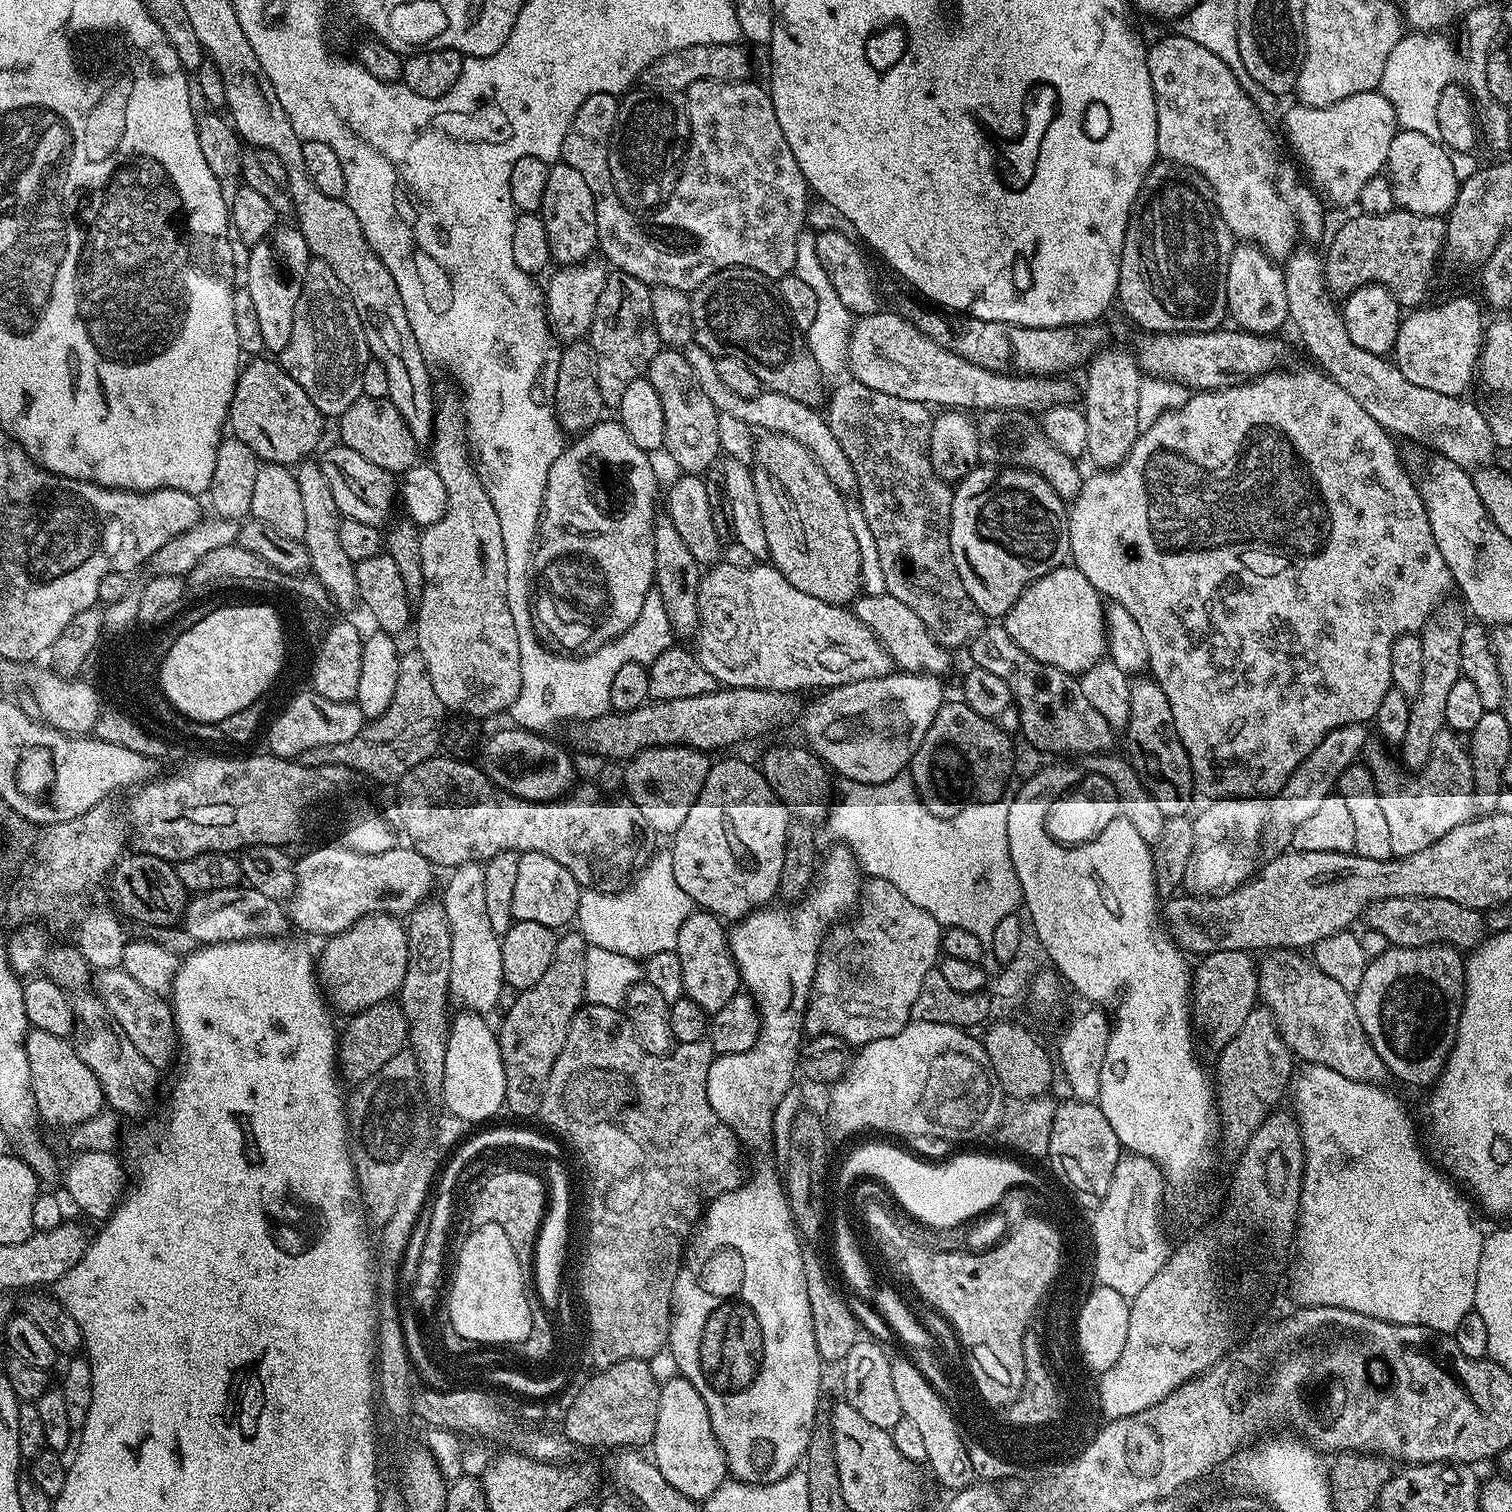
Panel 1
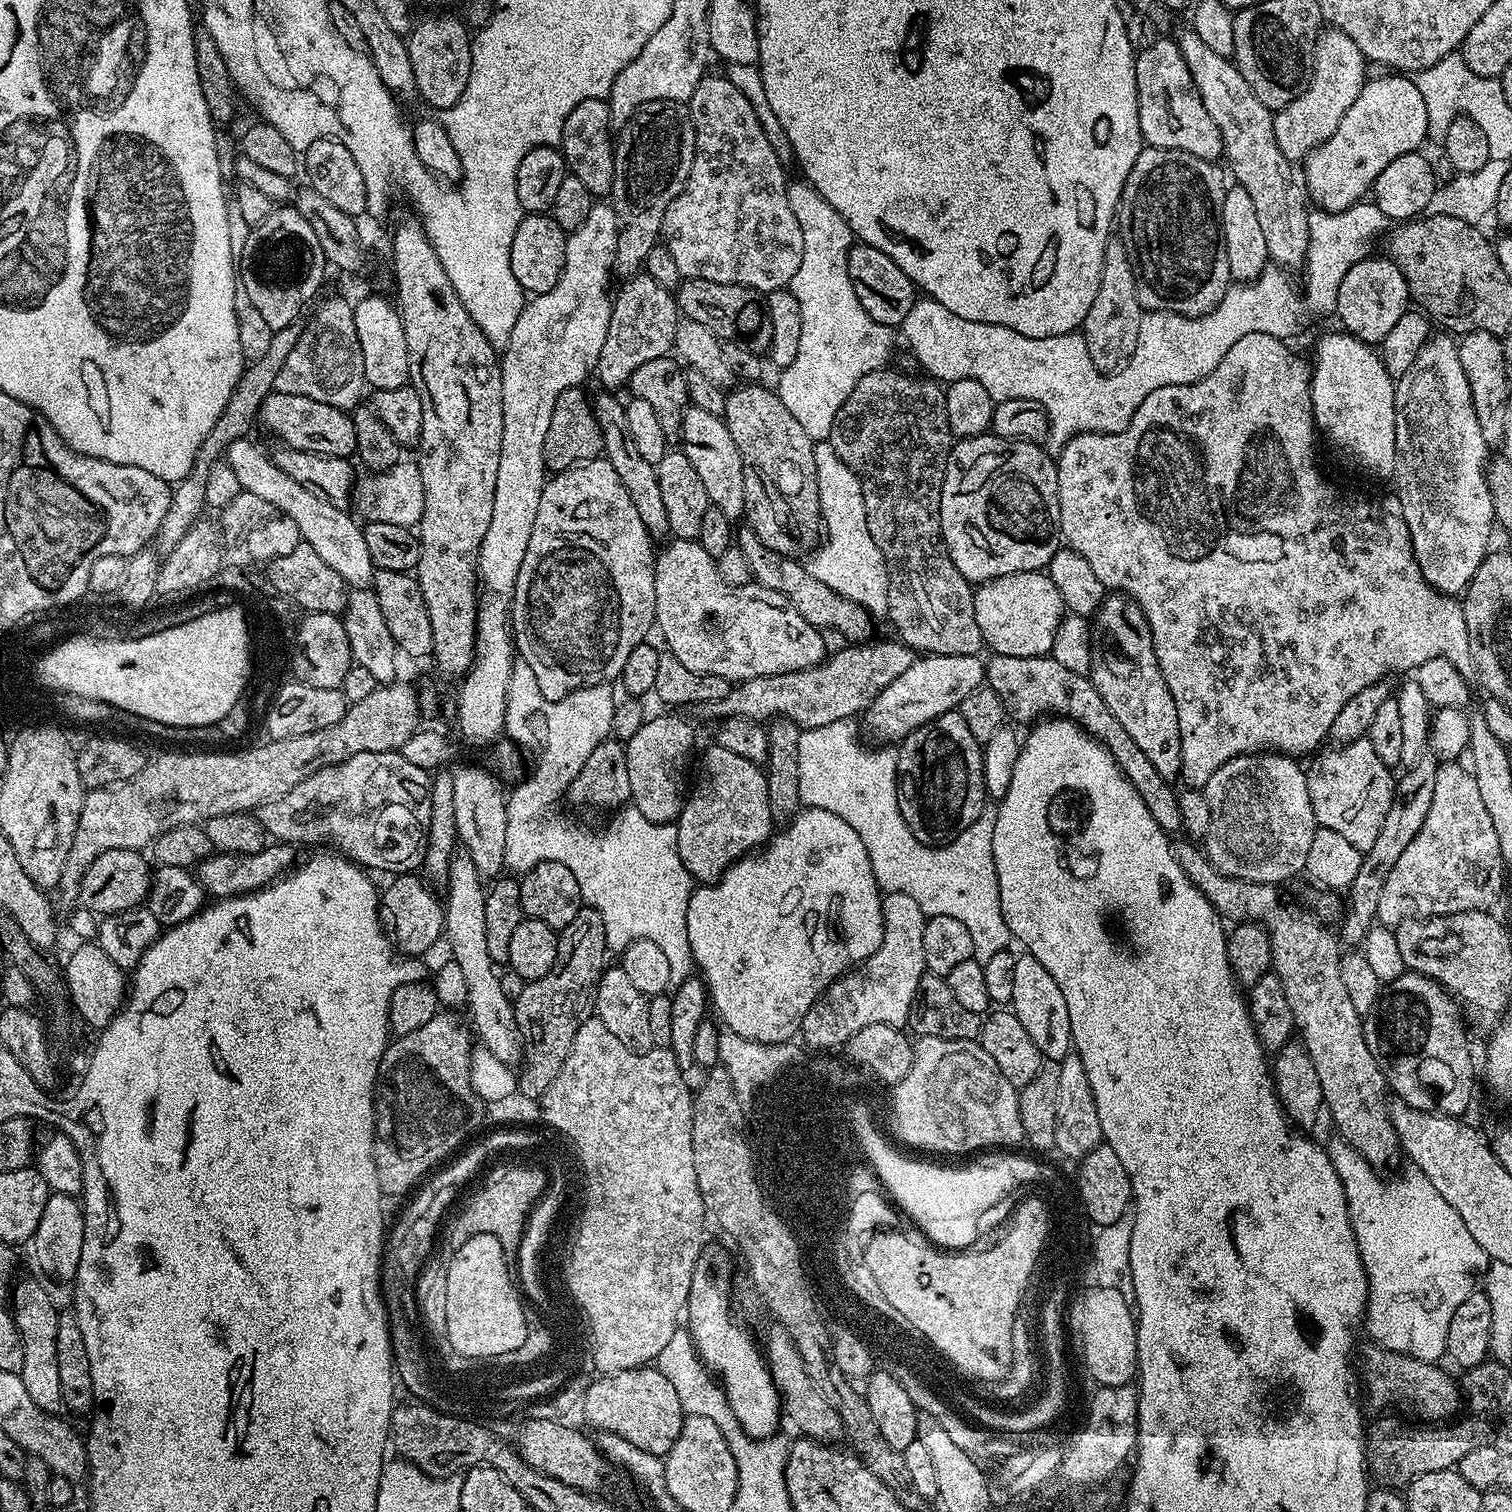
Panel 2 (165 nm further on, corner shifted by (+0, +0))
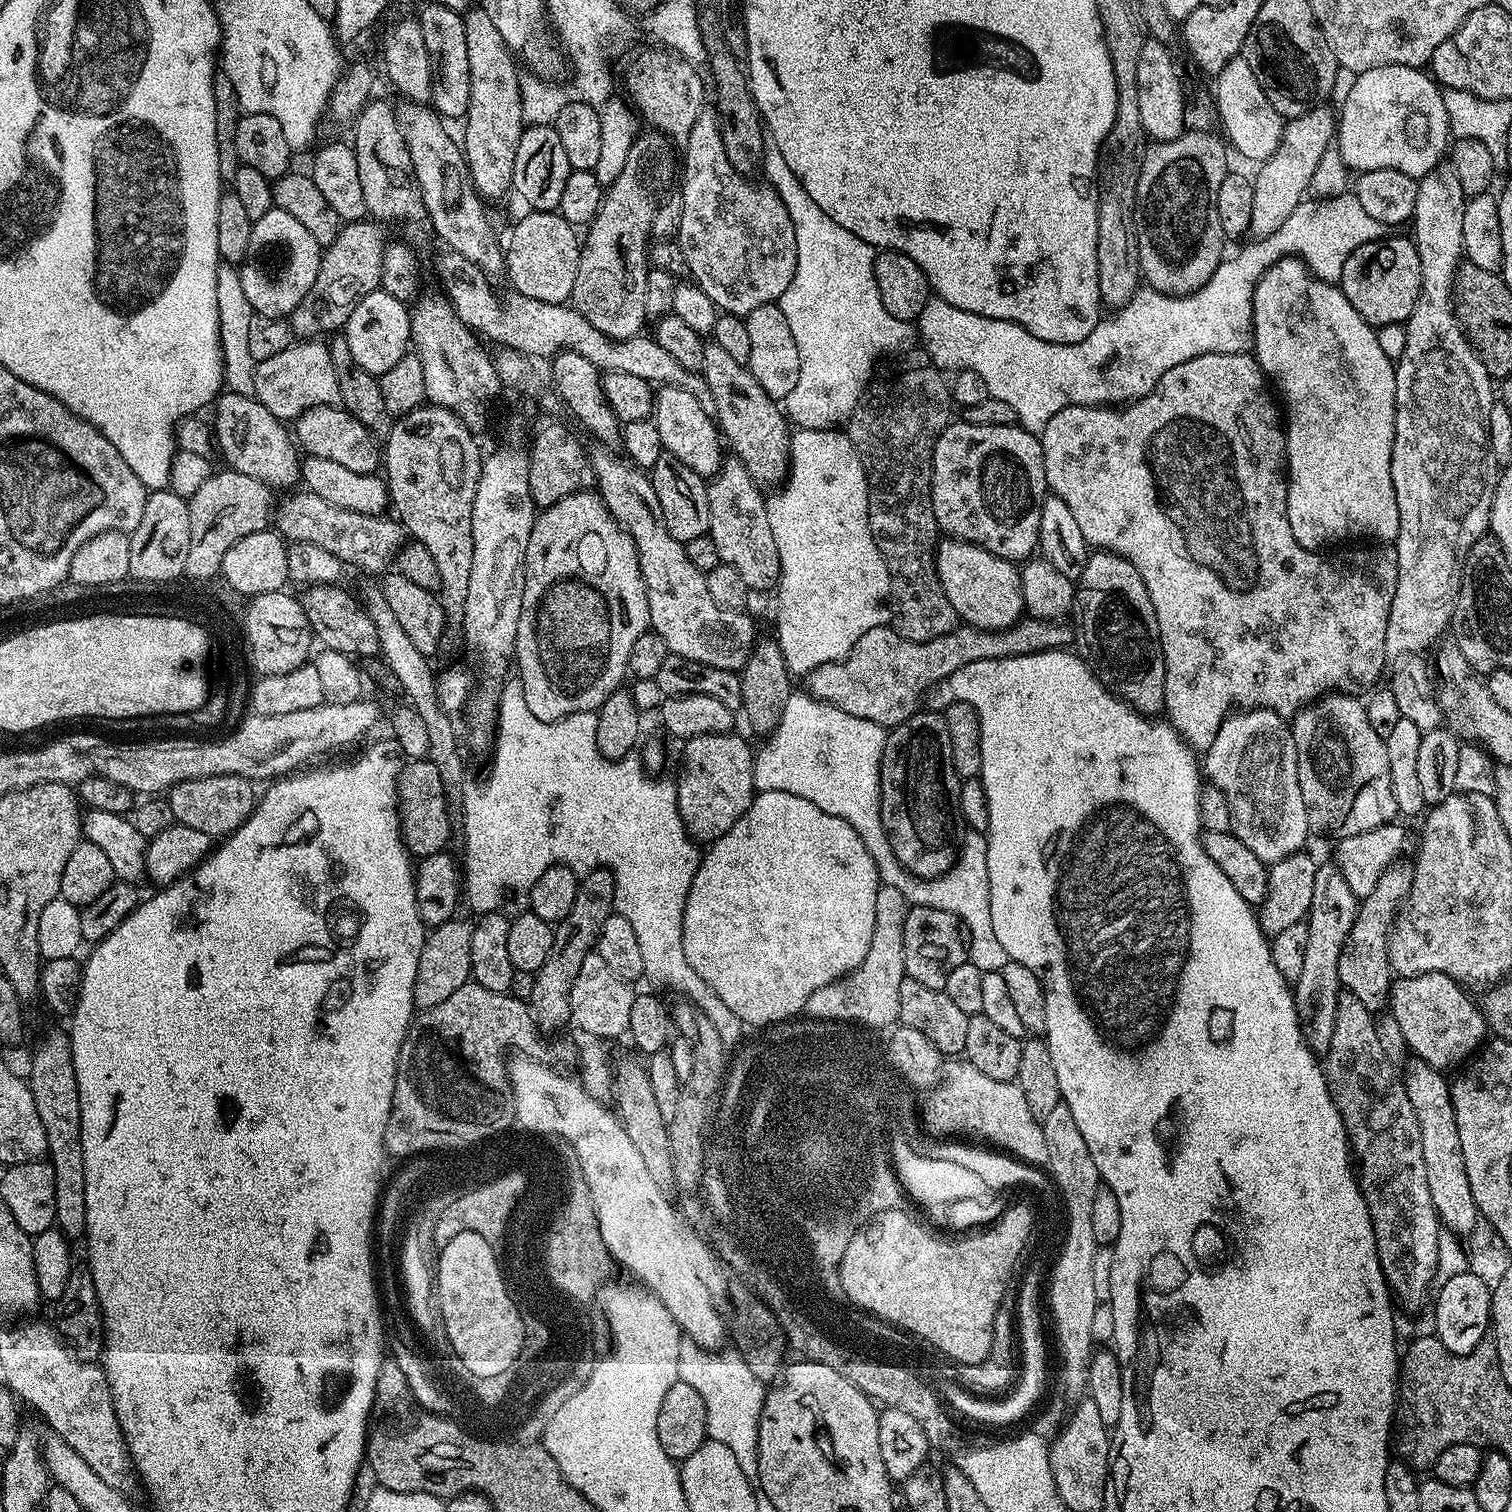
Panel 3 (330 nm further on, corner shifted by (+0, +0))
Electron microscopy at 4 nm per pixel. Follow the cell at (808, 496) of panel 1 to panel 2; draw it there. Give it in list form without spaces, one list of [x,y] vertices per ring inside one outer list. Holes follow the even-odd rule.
[[[744,382],[733,387],[725,395],[726,406],[722,417],[724,425],[738,446],[742,458],[742,486],[746,486],[746,506],[744,516],[747,527],[767,548],[783,556],[795,557],[796,548],[812,550],[822,539],[822,521],[818,502],[818,478],[814,466],[814,441],[802,425],[794,419],[794,414],[782,406],[779,396],[771,387],[763,388],[760,382]]]

